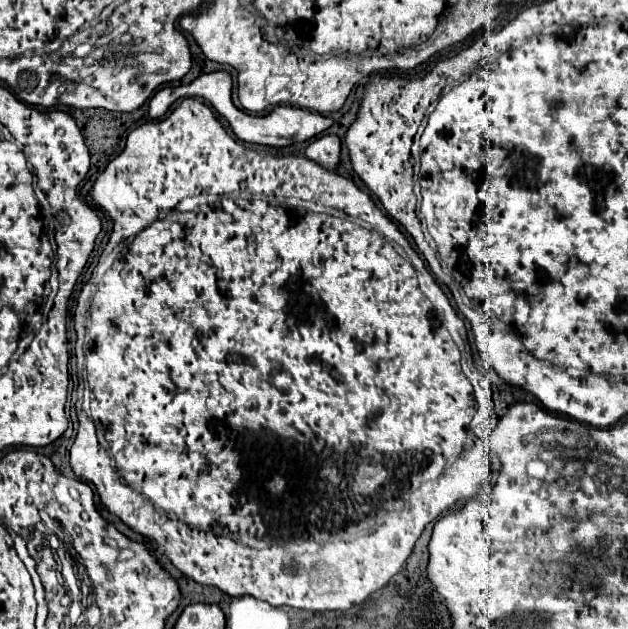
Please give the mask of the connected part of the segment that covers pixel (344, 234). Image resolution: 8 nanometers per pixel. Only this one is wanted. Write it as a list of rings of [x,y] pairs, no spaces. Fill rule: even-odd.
[[[184,99],[168,117],[164,117],[164,119],[160,119],[160,121],[144,123],[144,125],[136,127],[136,129],[128,135],[128,141],[126,141],[124,151],[122,151],[114,161],[110,161],[108,167],[98,175],[98,179],[96,179],[96,183],[92,185],[88,197],[90,197],[90,201],[92,201],[98,209],[102,209],[102,211],[114,221],[114,227],[112,227],[112,237],[110,237],[106,247],[101,253],[90,279],[81,290],[81,294],[77,300],[77,309],[74,314],[74,326],[77,335],[74,354],[79,378],[77,388],[78,399],[75,405],[80,425],[76,439],[74,439],[74,445],[72,445],[72,449],[70,449],[70,461],[86,461],[86,465],[82,467],[82,471],[76,471],[76,463],[70,463],[70,465],[74,465],[72,469],[74,469],[74,473],[78,473],[78,479],[88,481],[88,483],[92,483],[92,485],[98,489],[98,495],[100,495],[102,503],[106,505],[106,509],[108,509],[112,515],[120,517],[132,531],[136,531],[136,533],[140,533],[140,535],[144,535],[144,537],[156,541],[156,543],[160,545],[160,549],[164,551],[164,555],[172,561],[172,565],[174,565],[178,571],[182,571],[186,577],[194,579],[194,581],[200,583],[200,585],[218,587],[220,591],[224,591],[224,593],[230,595],[230,597],[252,595],[252,597],[262,599],[262,601],[266,601],[266,603],[270,603],[270,605],[288,605],[288,607],[308,609],[308,611],[336,611],[336,609],[344,611],[344,609],[350,609],[352,605],[364,603],[374,591],[382,589],[382,587],[402,569],[402,565],[406,563],[406,559],[408,559],[410,553],[412,553],[414,543],[418,541],[418,537],[422,535],[424,527],[426,527],[430,521],[434,521],[442,511],[448,511],[458,499],[474,499],[474,497],[484,489],[484,485],[488,485],[490,475],[492,475],[492,451],[490,451],[490,443],[488,443],[488,441],[482,441],[484,437],[481,437],[481,435],[485,436],[484,432],[492,432],[492,429],[495,428],[495,424],[491,420],[492,415],[494,415],[492,389],[490,389],[488,381],[480,375],[480,371],[478,371],[476,365],[474,365],[472,349],[470,349],[470,343],[468,343],[466,325],[464,325],[464,321],[460,319],[457,310],[452,307],[447,296],[442,293],[442,289],[434,283],[434,277],[430,271],[426,269],[423,260],[412,245],[410,245],[408,238],[404,237],[404,235],[400,233],[400,229],[374,205],[374,201],[370,199],[370,195],[364,193],[364,191],[360,191],[350,179],[346,179],[346,177],[342,177],[342,175],[338,175],[338,173],[334,173],[334,171],[330,171],[330,169],[324,169],[324,167],[318,165],[316,161],[308,159],[308,157],[302,157],[302,155],[276,157],[276,155],[258,153],[258,151],[254,151],[254,149],[248,149],[244,143],[234,141],[234,139],[224,131],[224,127],[220,125],[220,121],[214,117],[212,109],[210,109],[206,103],[202,103],[200,99]],[[118,241],[122,241],[122,245],[120,245],[120,257],[114,259],[114,245],[116,245]],[[198,245],[200,245],[200,259],[194,261],[194,263],[190,263],[190,257],[194,257],[194,249],[198,249]],[[454,341],[456,341],[456,345],[458,345],[460,351],[462,351],[462,369],[464,369],[466,375],[464,375],[462,369],[460,369],[460,351],[458,351],[458,347],[454,345]],[[84,382],[90,385],[90,389],[92,389],[92,403],[90,403],[90,417],[92,417],[92,419],[88,417],[87,413],[82,409]],[[92,421],[98,423],[98,427],[104,431],[104,437],[106,437],[106,441],[108,441],[110,455],[114,457],[114,461],[110,459],[110,455],[106,453],[106,449],[100,447],[98,437],[96,437],[96,429],[94,429],[94,423]],[[310,439],[312,439],[312,443],[316,443],[316,439],[318,439],[318,441],[326,441],[326,445],[334,445],[334,447],[332,447],[332,449],[330,449],[330,447],[322,447],[322,449],[320,449],[320,447],[310,445]],[[246,537],[254,539],[254,541],[258,543],[258,547],[256,547],[256,549],[254,549],[254,547],[248,547],[248,545],[246,545]]]

